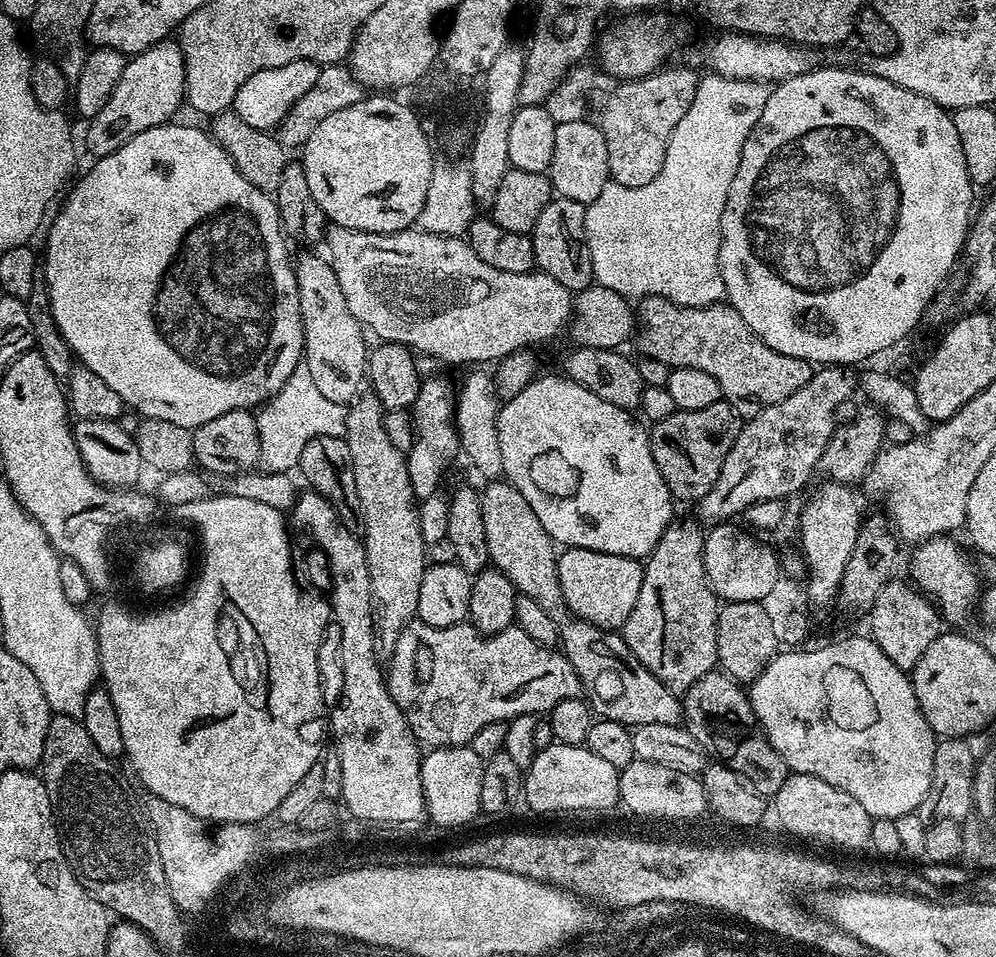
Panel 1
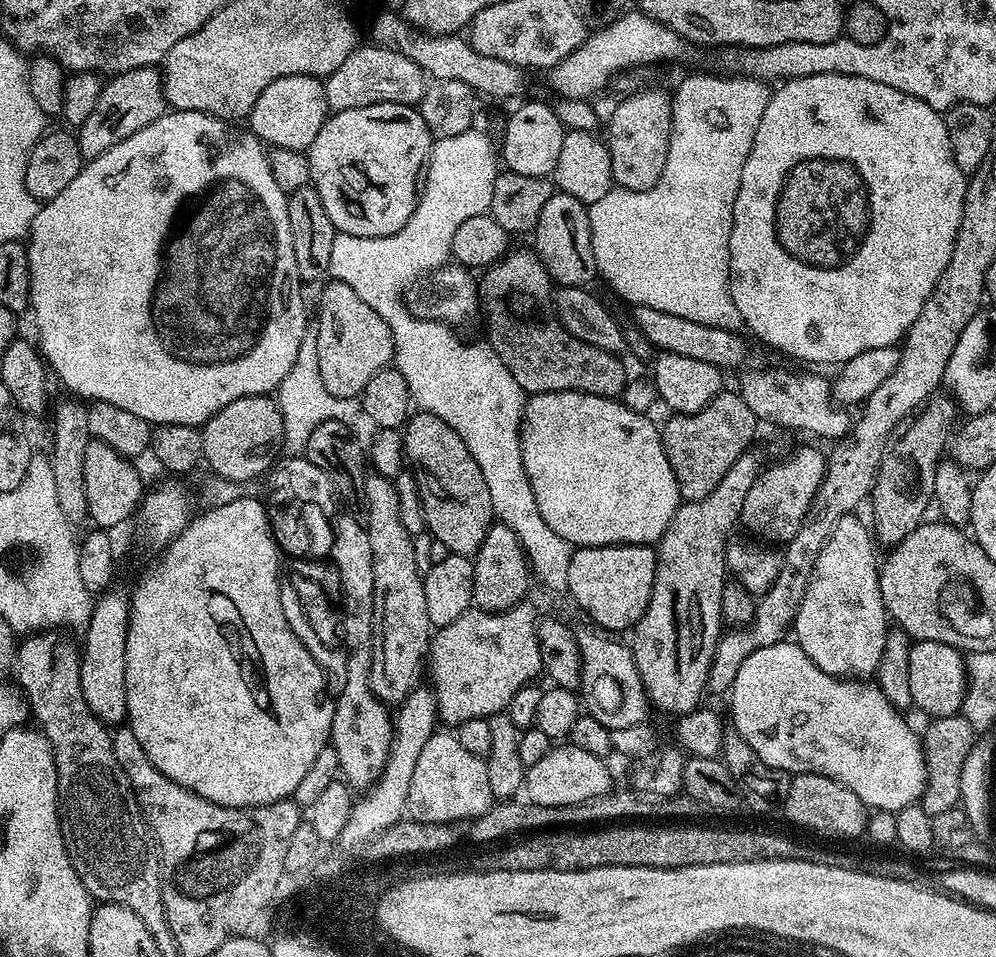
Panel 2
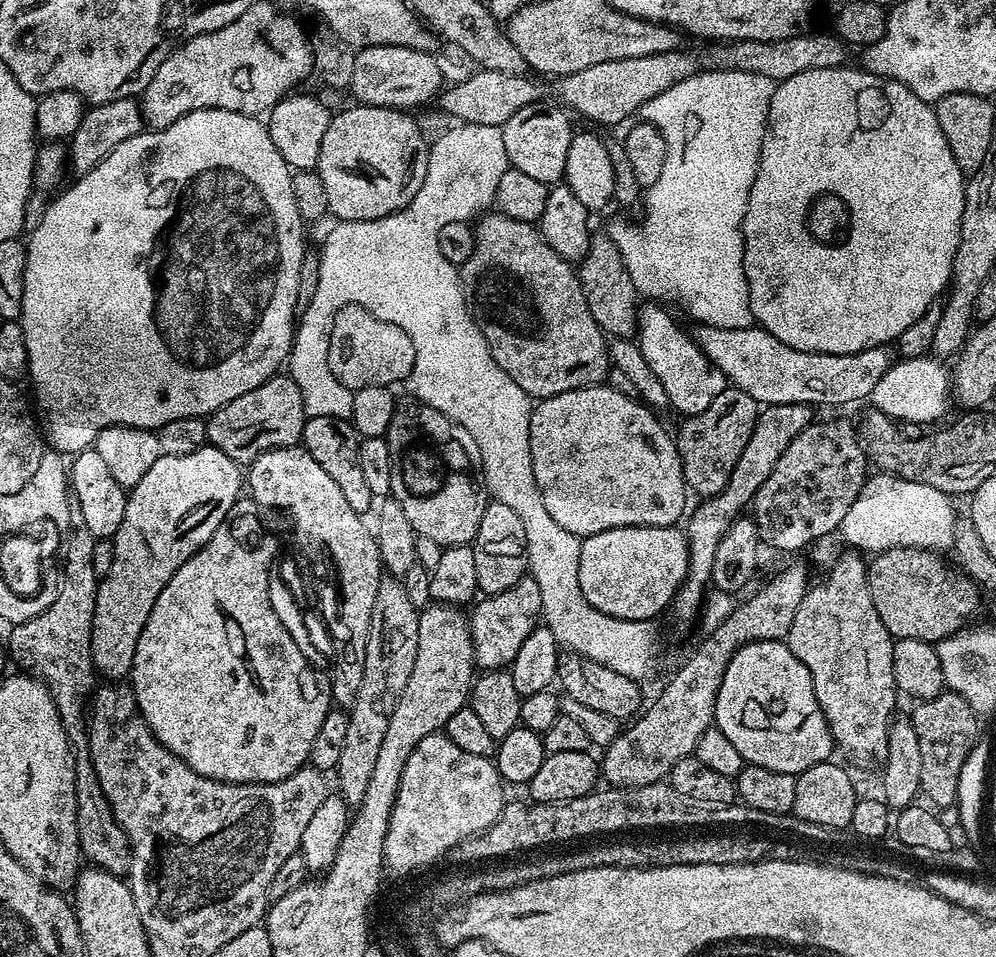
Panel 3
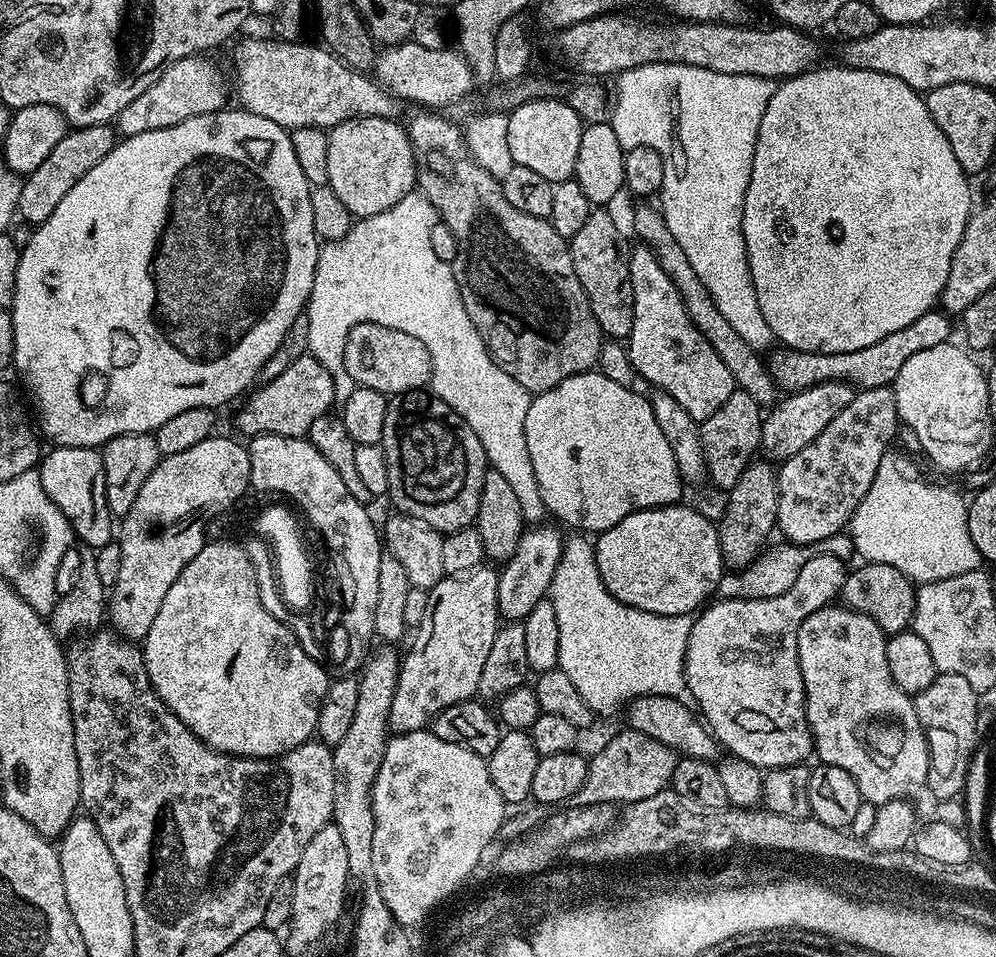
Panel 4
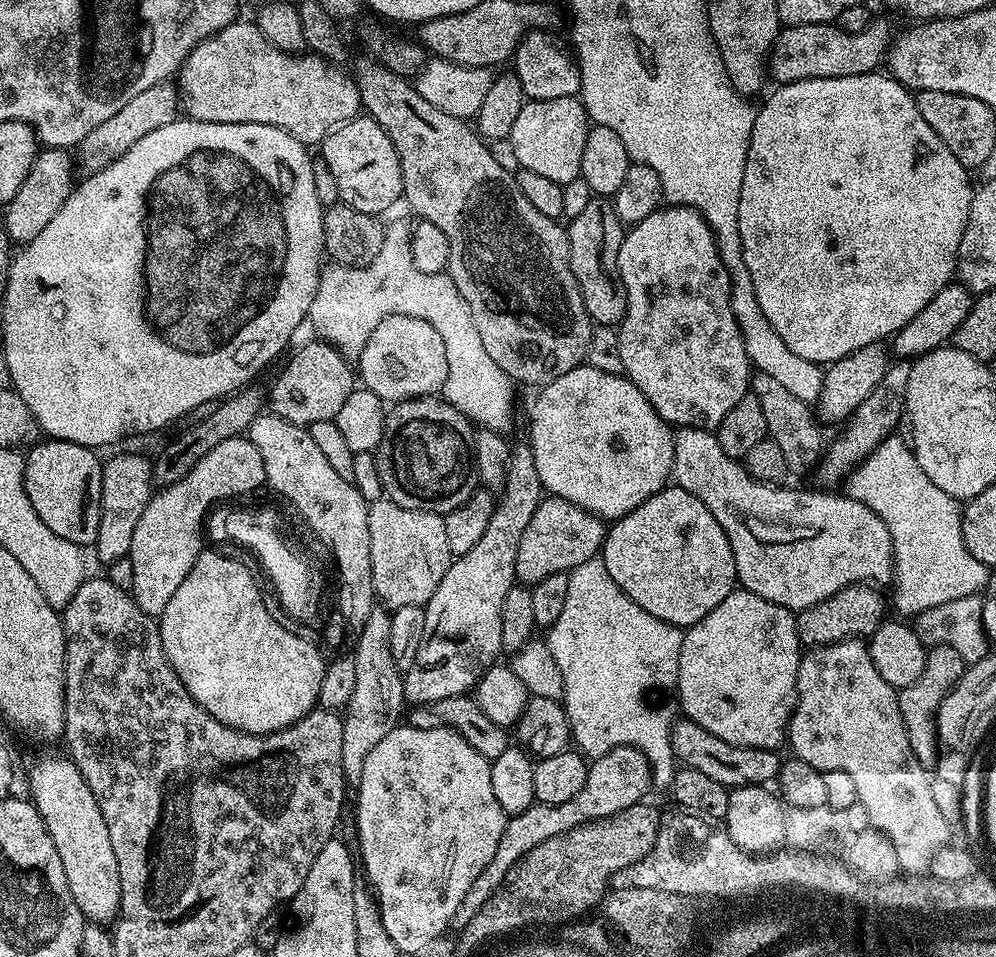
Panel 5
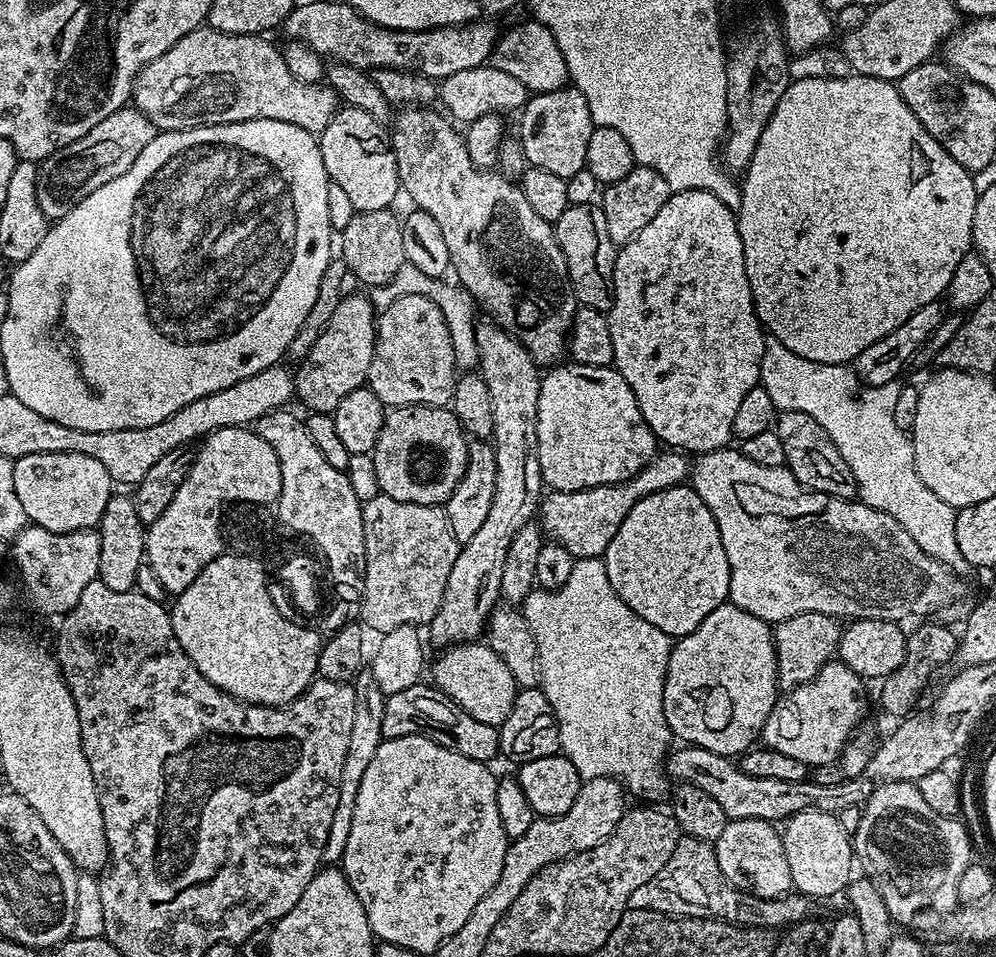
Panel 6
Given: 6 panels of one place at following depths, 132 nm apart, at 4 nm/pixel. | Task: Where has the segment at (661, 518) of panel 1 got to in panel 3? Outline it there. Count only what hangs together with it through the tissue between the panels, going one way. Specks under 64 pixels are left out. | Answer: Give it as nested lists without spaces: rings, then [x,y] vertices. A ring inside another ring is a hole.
[[[604,384],[551,396],[533,407],[530,458],[534,478],[546,510],[562,530],[570,530],[570,534],[583,538],[622,526],[670,528],[685,519],[690,492],[684,482],[682,462],[673,433],[667,432],[656,416],[659,415],[639,399],[618,394],[618,390]]]

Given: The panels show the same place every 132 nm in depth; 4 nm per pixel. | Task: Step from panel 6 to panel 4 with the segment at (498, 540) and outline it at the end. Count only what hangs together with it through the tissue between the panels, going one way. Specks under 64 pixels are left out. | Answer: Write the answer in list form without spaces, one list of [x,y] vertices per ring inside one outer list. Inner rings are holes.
[[[492,566],[445,575],[433,588],[427,589],[426,614],[414,630],[413,636],[416,637],[412,640],[412,649],[408,653],[405,651],[400,661],[398,686],[394,692],[394,702],[390,702],[389,733],[419,732],[427,729],[433,718],[446,710],[446,706],[471,700],[477,695],[482,666],[489,657],[490,646],[494,643],[498,625],[502,620],[498,606],[500,573],[495,567],[488,567]]]

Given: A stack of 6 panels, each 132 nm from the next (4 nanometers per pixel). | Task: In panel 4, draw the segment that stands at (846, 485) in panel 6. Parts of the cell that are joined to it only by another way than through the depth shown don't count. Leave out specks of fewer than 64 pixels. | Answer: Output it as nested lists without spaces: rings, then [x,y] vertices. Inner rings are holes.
[[[651,203],[641,204],[644,205],[632,212],[632,228],[636,231],[637,238],[640,239],[637,241],[643,247],[650,249],[658,258],[662,270],[666,270],[666,274],[670,274],[670,282],[674,282],[674,286],[686,306],[686,314],[690,314],[690,322],[694,322],[694,326],[698,326],[698,330],[704,335],[706,342],[710,342],[710,346],[714,346],[714,350],[718,350],[718,358],[722,358],[722,362],[726,362],[726,370],[730,370],[739,391],[750,394],[750,398],[754,398],[756,403],[761,406],[775,404],[778,400],[776,381],[773,380],[765,359],[760,358],[761,353],[757,349],[751,348],[746,342],[746,338],[741,338],[732,329],[730,322],[726,322],[726,318],[722,318],[722,314],[718,314],[718,306],[714,306],[714,298],[710,298],[706,286],[702,286],[698,274],[694,274],[694,266],[690,266],[690,258],[686,258],[682,246],[678,246],[674,234],[670,234],[664,217],[653,205],[652,208],[648,205]]]

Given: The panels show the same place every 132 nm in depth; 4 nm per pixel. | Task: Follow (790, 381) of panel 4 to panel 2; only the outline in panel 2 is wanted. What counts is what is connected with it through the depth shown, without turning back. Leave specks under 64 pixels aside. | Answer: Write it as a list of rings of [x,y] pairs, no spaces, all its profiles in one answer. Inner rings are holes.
[[[635,306],[631,309],[635,327],[660,352],[682,354],[682,358],[698,358],[710,362],[715,368],[736,368],[748,356],[748,344],[739,331],[731,332],[714,326],[702,326],[702,322],[690,322],[690,318],[678,318],[678,314],[666,314],[666,310],[653,310],[650,306]]]

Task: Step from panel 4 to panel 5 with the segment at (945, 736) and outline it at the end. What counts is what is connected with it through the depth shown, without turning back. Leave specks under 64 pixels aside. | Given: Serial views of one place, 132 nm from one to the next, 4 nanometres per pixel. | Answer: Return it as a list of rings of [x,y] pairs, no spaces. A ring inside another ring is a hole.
[[[935,645],[927,649],[928,657],[922,666],[922,674],[918,674],[915,682],[910,686],[899,689],[898,706],[902,714],[904,728],[908,732],[908,741],[912,747],[912,753],[919,764],[932,766],[936,760],[936,748],[938,749],[938,737],[936,735],[936,711],[953,685],[960,680],[964,673],[966,663],[956,650],[948,645]]]

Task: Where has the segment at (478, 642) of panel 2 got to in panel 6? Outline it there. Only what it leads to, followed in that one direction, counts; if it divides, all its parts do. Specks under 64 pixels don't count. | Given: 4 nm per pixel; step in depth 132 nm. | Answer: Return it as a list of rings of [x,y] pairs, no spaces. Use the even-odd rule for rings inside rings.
[[[660,450],[637,476],[630,477],[623,484],[594,486],[573,492],[549,491],[540,501],[538,523],[549,541],[566,546],[572,556],[581,560],[594,560],[603,557],[606,546],[610,546],[610,538],[618,534],[618,526],[622,526],[626,514],[634,510],[638,501],[658,490],[683,484],[689,476],[690,460],[685,453]]]

